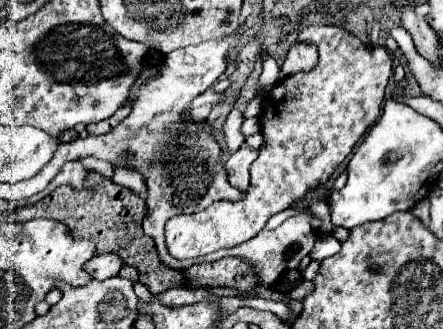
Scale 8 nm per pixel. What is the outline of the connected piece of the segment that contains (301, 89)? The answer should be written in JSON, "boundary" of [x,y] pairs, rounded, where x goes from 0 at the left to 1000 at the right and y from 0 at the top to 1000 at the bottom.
{"boundary":[[[702,73],[684,85],[670,109],[670,128],[711,134],[720,158],[720,188],[698,219],[670,219],[630,243],[616,274],[598,286],[594,340],[585,353],[594,444],[567,505],[567,565],[558,571],[553,608],[544,608],[540,620],[476,620],[458,644],[386,663],[372,687],[372,723],[377,760],[391,784],[440,784],[499,754],[526,754],[567,729],[616,650],[652,632],[661,614],[679,608],[698,578],[716,571],[720,559],[734,559],[756,523],[756,511],[792,468],[801,432],[856,359],[887,201],[883,170],[869,146],[828,140],[806,109],[788,103],[779,85],[729,73]]]}

